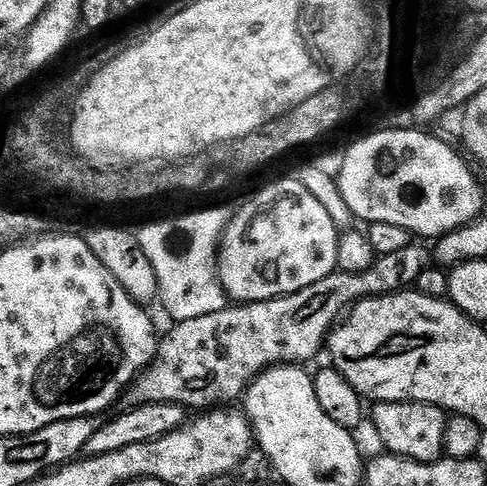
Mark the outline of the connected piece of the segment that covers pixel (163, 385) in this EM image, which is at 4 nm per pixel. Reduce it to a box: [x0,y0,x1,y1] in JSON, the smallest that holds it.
[135,245,431,409]

